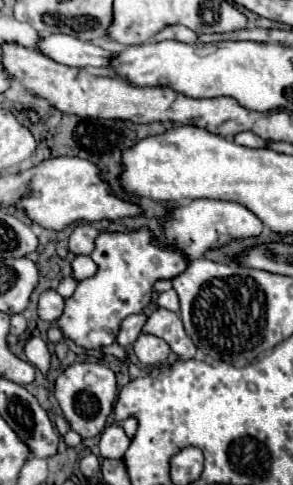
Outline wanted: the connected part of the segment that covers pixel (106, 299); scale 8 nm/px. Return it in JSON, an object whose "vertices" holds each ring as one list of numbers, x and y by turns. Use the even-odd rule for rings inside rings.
{"vertices":[[139,229,131,233,99,233,95,241,95,253,91,253,91,259,99,265,99,271,77,283,75,293,65,301,65,311,61,319,57,321,61,331,79,347,83,349,101,349,105,345,111,345,115,341,115,333,123,321,123,317,141,313,153,295,153,283,157,279,173,279,187,267,187,259,183,253,175,249,161,249,153,245,153,233,149,229]]}

